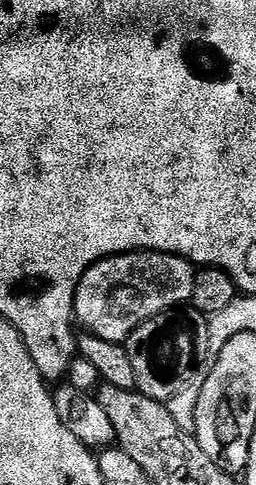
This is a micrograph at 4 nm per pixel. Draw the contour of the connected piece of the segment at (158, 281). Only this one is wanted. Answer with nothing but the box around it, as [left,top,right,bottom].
[74,249,198,343]

